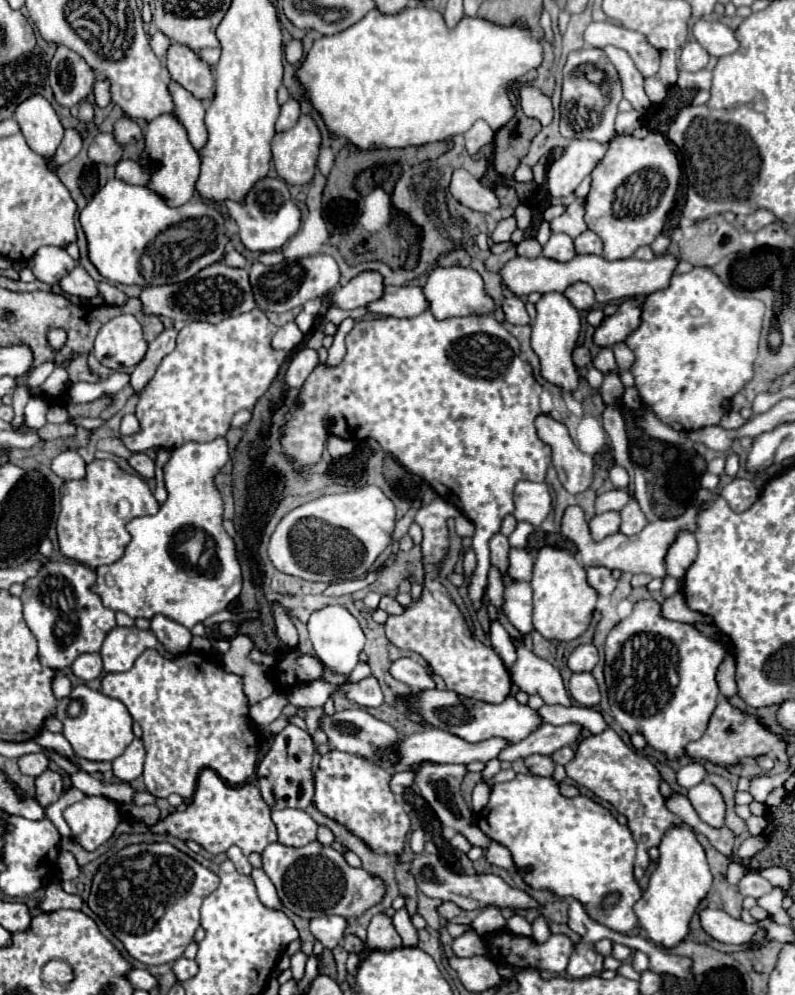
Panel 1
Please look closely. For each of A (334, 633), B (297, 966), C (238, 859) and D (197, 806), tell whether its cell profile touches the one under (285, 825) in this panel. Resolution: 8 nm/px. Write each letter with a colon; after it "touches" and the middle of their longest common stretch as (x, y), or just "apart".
A: apart
B: apart
C: apart
D: touches (274, 825)

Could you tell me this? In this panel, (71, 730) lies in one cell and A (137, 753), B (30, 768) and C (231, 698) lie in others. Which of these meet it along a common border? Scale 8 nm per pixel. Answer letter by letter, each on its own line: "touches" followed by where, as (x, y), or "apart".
A: touches (124, 750)
B: apart
C: touches (120, 701)

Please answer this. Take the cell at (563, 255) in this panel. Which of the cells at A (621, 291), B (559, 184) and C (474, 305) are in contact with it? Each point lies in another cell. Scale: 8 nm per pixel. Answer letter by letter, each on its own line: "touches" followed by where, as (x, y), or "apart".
A: touches (556, 259)
B: apart
C: apart

